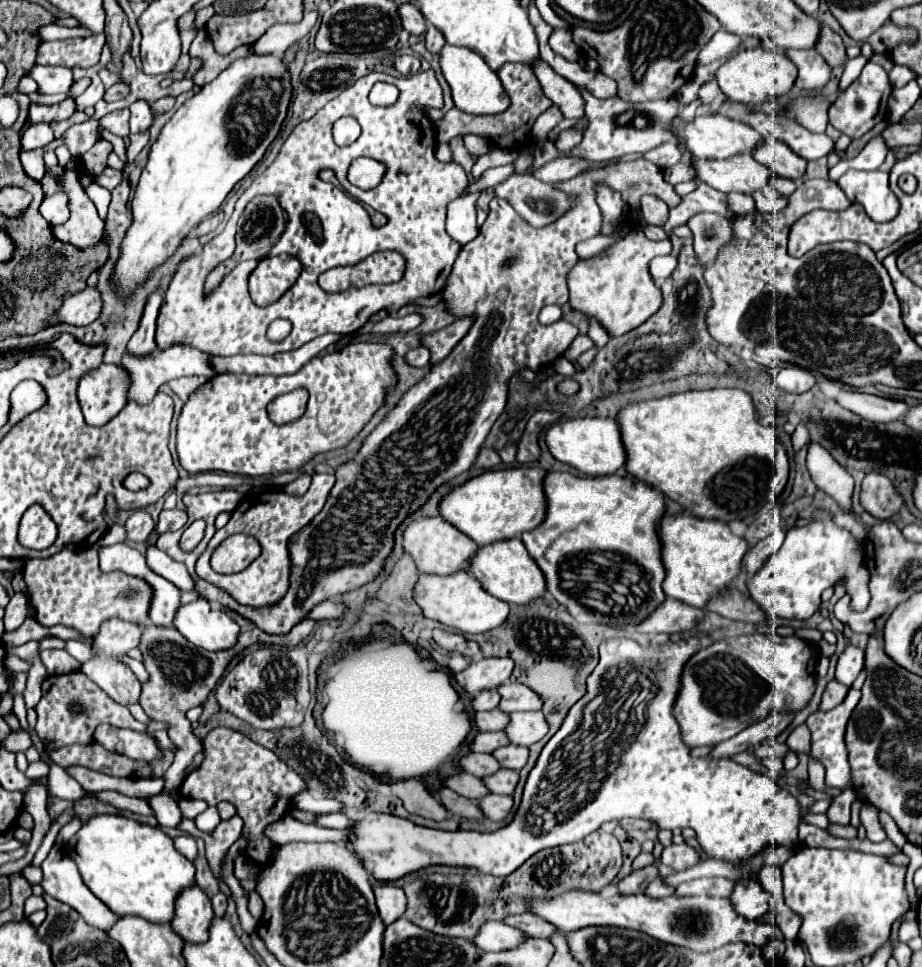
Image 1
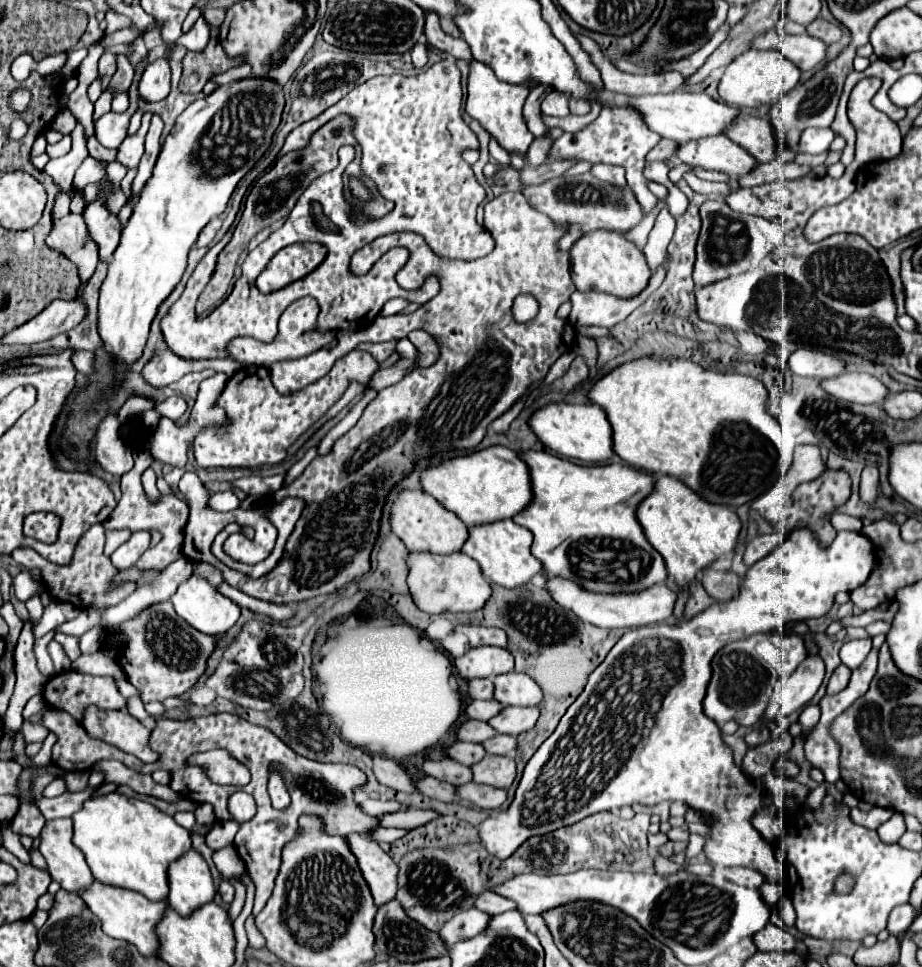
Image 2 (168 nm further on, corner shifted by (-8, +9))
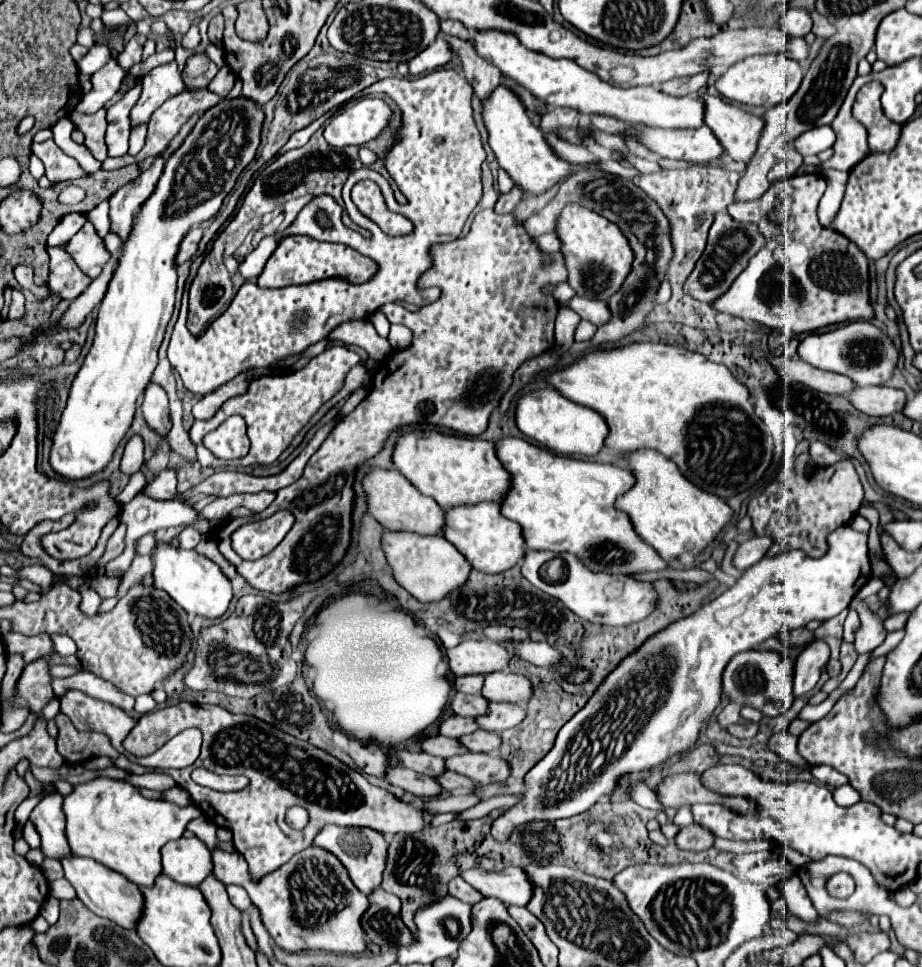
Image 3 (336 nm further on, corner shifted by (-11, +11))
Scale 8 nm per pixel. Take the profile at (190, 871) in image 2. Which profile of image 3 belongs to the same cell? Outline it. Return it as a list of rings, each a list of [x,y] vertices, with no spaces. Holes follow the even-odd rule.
[[[182,836],[162,848],[162,872],[180,884],[198,886],[212,872],[212,854],[196,836]]]

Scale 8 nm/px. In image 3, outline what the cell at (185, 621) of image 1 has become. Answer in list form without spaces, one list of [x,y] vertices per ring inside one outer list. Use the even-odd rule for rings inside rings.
[[[156,542],[152,550],[154,586],[166,590],[186,612],[206,618],[220,618],[232,600],[232,584],[210,558],[196,550],[184,550],[170,542]]]

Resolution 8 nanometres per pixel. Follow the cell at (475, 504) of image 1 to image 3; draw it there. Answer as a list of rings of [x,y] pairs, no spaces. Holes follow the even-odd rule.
[[[406,430],[394,444],[392,462],[394,468],[402,476],[406,476],[412,486],[416,486],[422,494],[432,496],[442,508],[452,508],[458,504],[478,504],[484,500],[500,502],[510,484],[510,474],[496,458],[494,442],[486,442],[480,438],[450,436],[436,430]]]

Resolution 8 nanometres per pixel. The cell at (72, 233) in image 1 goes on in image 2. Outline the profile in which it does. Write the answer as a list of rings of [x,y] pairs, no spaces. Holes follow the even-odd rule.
[[[69,213],[65,218],[54,220],[46,244],[53,250],[61,250],[71,262],[77,264],[81,282],[87,282],[93,276],[99,260],[99,246],[91,238],[83,214]]]

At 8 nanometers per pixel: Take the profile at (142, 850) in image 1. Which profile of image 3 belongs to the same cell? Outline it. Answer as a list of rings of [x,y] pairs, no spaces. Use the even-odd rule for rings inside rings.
[[[96,778],[76,784],[74,790],[64,796],[66,840],[70,852],[94,858],[104,866],[124,874],[138,886],[154,884],[156,876],[162,872],[160,848],[166,842],[180,838],[186,830],[186,824],[200,814],[202,812],[196,808],[196,804],[180,808],[172,802],[148,800],[130,782],[110,778]]]

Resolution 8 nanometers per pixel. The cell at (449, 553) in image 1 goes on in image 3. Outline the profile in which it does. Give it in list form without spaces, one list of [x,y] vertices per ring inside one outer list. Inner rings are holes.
[[[370,468],[362,478],[362,488],[366,494],[368,514],[374,516],[384,528],[442,536],[444,510],[436,504],[436,500],[420,494],[400,472],[384,470],[384,468]]]

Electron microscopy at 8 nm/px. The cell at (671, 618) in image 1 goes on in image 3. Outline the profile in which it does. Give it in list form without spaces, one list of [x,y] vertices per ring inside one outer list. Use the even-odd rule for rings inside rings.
[[[526,550],[524,560],[520,562],[520,572],[536,588],[548,592],[550,596],[556,596],[562,604],[566,604],[566,608],[570,608],[582,620],[596,622],[596,624],[608,624],[608,626],[626,626],[630,622],[638,622],[638,620],[646,618],[648,612],[652,612],[656,608],[656,592],[650,582],[638,582],[630,576],[612,576],[606,572],[592,572],[590,568],[584,568],[584,564],[580,564],[580,560],[576,560],[576,556],[572,556],[572,554],[562,554],[562,560],[566,562],[566,572],[568,572],[566,580],[564,582],[546,582],[540,576],[540,568],[556,556],[558,554],[554,554],[554,552]]]

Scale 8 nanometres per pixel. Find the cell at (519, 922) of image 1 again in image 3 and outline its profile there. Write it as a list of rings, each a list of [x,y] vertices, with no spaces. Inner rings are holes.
[[[456,876],[448,882],[448,894],[462,900],[462,902],[468,902],[468,904],[474,904],[474,902],[484,898],[478,890],[474,890],[470,884],[466,884],[460,876]]]

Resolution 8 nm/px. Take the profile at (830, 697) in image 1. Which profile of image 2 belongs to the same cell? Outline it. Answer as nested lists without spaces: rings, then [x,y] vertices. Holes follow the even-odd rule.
[[[845,664],[835,668],[835,672],[829,680],[829,686],[827,686],[827,694],[833,696],[833,694],[839,694],[841,690],[845,690],[845,686],[849,684],[849,678],[851,678],[851,670]]]

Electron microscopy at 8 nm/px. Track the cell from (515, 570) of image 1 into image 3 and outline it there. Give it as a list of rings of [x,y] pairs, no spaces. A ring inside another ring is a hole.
[[[480,502],[476,506],[448,508],[444,522],[444,538],[464,554],[472,568],[486,574],[506,572],[524,556],[522,530],[518,524],[500,514],[498,502]]]

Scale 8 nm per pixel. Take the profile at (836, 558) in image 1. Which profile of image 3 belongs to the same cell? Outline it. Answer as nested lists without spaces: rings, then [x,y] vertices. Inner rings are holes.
[[[840,526],[832,532],[832,536],[828,536],[828,552],[822,558],[810,558],[800,550],[780,552],[774,558],[762,558],[758,564],[748,568],[730,590],[704,604],[692,616],[670,624],[664,632],[658,632],[608,674],[588,704],[562,726],[554,748],[540,760],[540,764],[536,764],[536,768],[532,768],[532,772],[528,772],[528,790],[524,800],[508,808],[492,824],[492,836],[506,842],[512,830],[520,824],[576,816],[596,804],[598,798],[610,794],[622,774],[650,770],[666,758],[686,752],[700,738],[700,732],[708,722],[706,718],[720,704],[722,672],[734,654],[756,650],[770,636],[804,628],[810,620],[828,620],[838,616],[844,608],[848,608],[850,600],[870,580],[870,576],[868,536],[852,530],[850,526]]]

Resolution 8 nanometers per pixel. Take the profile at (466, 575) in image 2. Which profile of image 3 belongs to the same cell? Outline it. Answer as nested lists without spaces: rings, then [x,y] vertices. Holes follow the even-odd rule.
[[[384,530],[382,548],[392,568],[394,580],[420,602],[440,600],[452,590],[464,586],[464,580],[468,578],[468,572],[472,568],[468,560],[460,556],[460,552],[446,538],[440,536],[420,536],[416,532]]]

